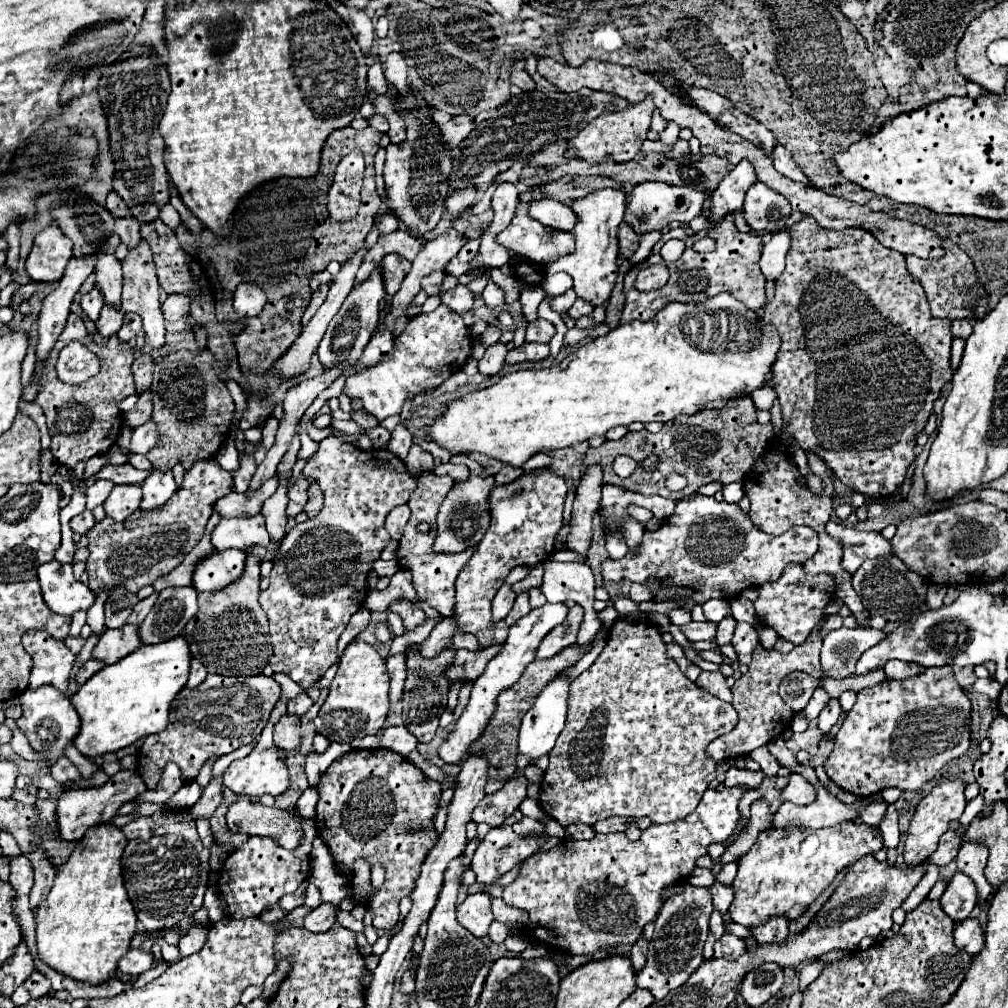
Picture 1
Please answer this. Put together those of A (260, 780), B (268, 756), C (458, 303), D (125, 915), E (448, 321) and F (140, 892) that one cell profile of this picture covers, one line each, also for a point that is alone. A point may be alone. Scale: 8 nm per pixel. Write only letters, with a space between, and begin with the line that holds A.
A B
C
D
E
F

